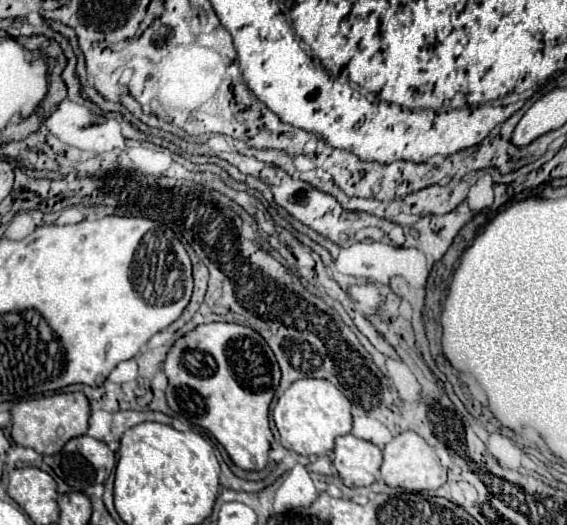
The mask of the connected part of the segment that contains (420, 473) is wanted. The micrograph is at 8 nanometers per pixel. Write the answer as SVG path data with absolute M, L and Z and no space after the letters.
M404 431L396 435L384 447L382 453L384 453L384 463L380 467L380 475L388 487L402 487L407 493L415 492L435 496L434 491L438 491L446 483L446 469L440 465L440 459L434 447L430 447L414 431Z

